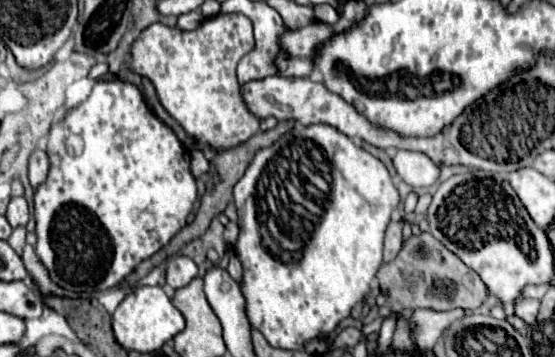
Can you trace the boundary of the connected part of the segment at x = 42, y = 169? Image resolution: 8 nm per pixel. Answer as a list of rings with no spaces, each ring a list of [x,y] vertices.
[[[34,152],[30,156],[30,164],[28,164],[28,176],[30,176],[30,184],[32,188],[40,186],[44,182],[48,174],[48,158],[46,158],[46,152]]]

